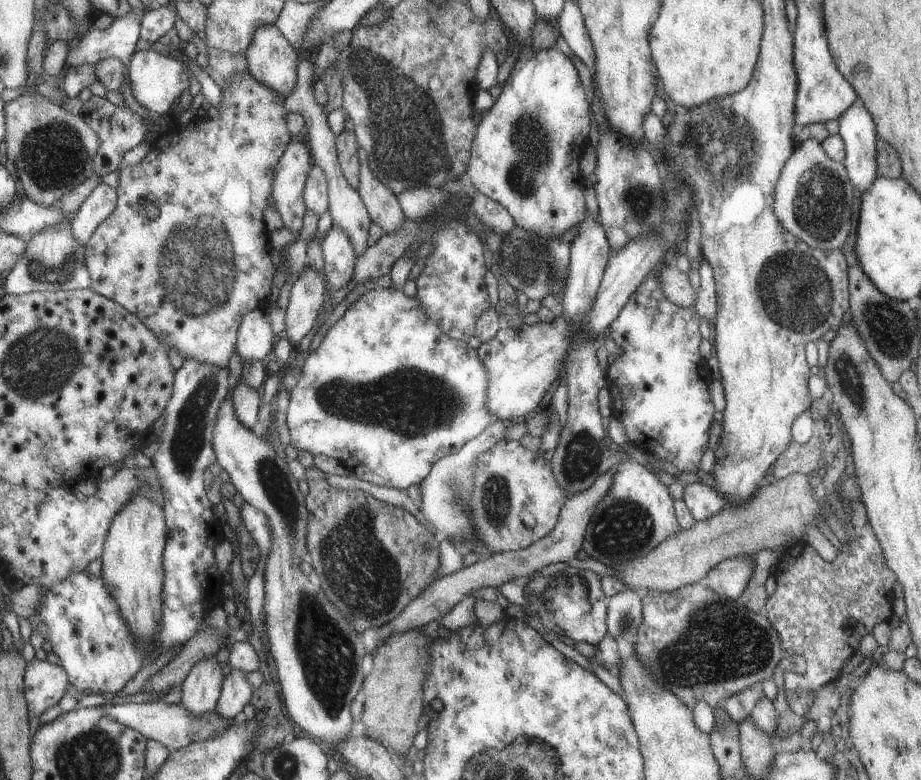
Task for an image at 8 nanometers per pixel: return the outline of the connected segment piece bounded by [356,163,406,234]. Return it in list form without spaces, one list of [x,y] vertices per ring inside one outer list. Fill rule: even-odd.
[[[363,163],[358,168],[358,187],[356,188],[365,210],[383,233],[392,233],[404,225],[406,216],[402,213],[396,194],[385,188]]]

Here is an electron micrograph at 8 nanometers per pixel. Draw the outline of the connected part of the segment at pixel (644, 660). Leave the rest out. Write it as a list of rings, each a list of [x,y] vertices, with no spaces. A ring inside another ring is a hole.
[[[698,583],[683,585],[674,591],[648,590],[642,592],[641,602],[642,619],[637,627],[634,655],[650,672],[656,685],[674,693],[689,708],[694,708],[699,701],[713,708],[735,692],[751,687],[754,682],[774,678],[772,670],[782,658],[783,648],[778,633],[763,614],[739,606],[737,600],[723,600],[709,587]]]

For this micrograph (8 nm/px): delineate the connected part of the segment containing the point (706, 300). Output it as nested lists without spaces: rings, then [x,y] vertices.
[[[703,258],[698,274],[700,282],[693,307],[699,313],[701,320],[709,323],[711,320],[714,321],[715,315],[717,315],[718,299],[715,292],[713,269],[708,261]]]

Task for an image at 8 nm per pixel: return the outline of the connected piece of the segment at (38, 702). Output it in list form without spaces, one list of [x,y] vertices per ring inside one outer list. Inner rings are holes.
[[[28,659],[26,695],[31,717],[41,716],[49,708],[57,706],[71,690],[69,673],[62,664],[57,666],[46,659]]]

